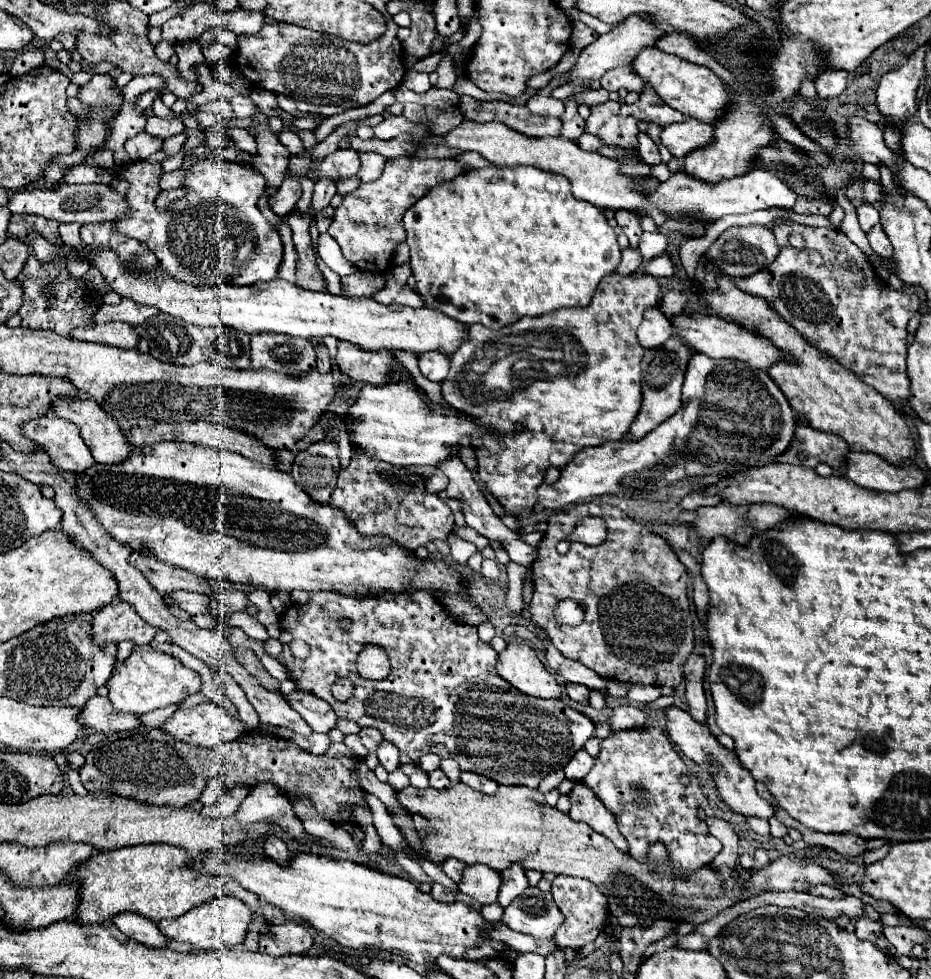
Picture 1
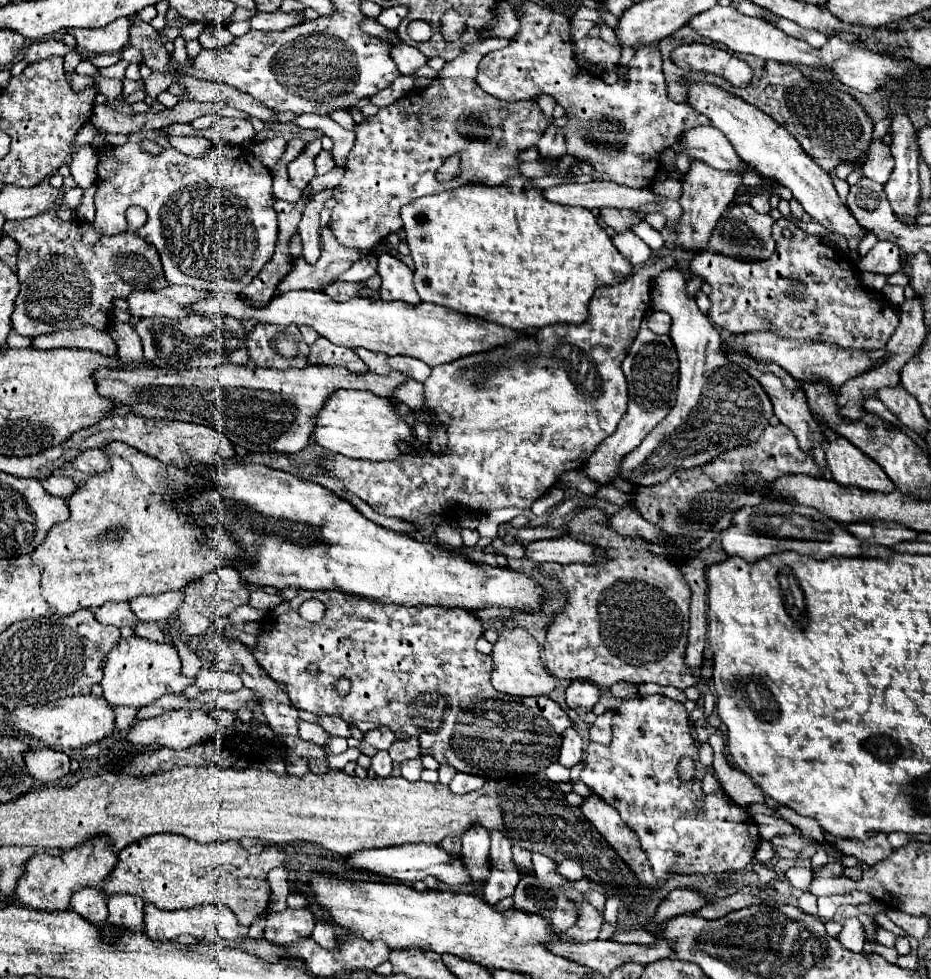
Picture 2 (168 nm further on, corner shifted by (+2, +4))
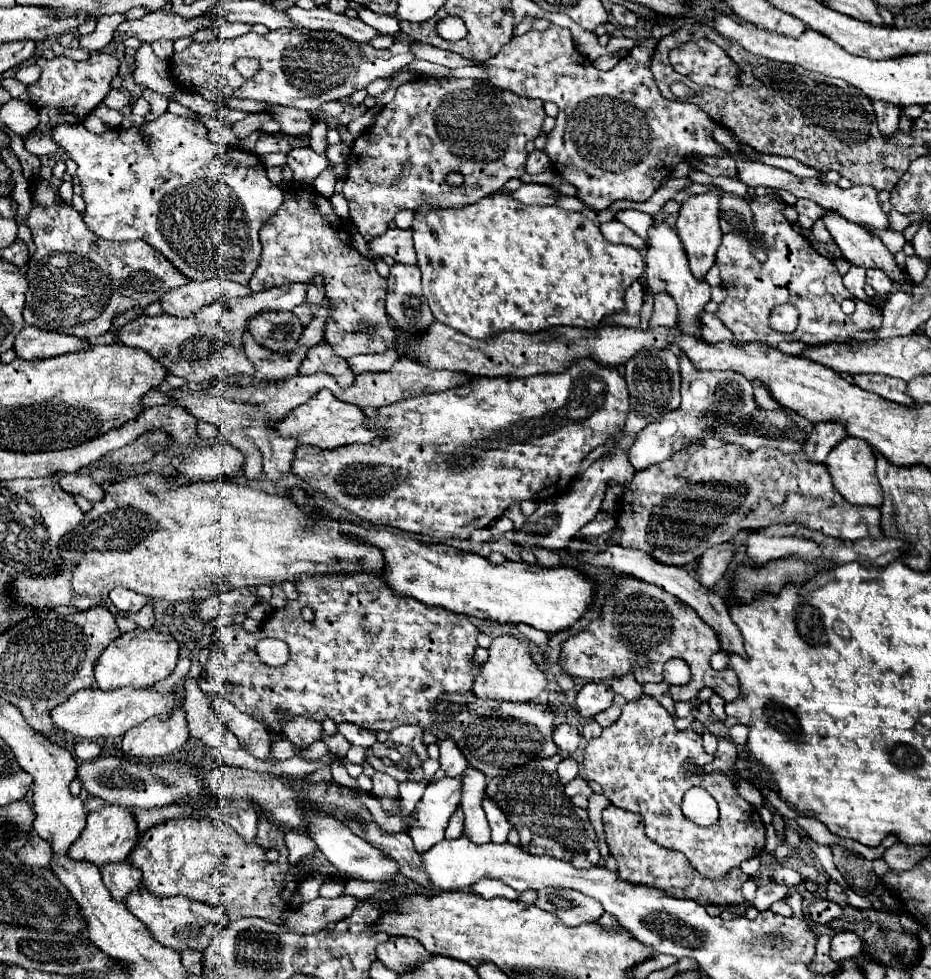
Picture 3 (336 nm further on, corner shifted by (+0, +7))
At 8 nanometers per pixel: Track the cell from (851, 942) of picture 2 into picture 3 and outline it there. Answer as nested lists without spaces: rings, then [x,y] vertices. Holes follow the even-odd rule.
[[[836,933],[832,937],[832,947],[830,947],[830,957],[834,961],[842,959],[854,959],[862,953],[862,943],[856,933]]]

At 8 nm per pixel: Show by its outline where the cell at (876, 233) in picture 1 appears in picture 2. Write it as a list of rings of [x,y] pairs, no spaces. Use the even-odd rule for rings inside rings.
[[[878,240],[874,248],[860,258],[858,268],[870,270],[870,272],[882,272],[882,274],[896,274],[898,272],[898,246],[890,244],[890,240]]]

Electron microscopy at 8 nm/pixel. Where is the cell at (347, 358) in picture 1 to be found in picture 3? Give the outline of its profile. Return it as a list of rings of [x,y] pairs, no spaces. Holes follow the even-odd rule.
[[[318,343],[316,347],[308,349],[308,355],[306,355],[306,359],[302,361],[302,365],[298,369],[298,373],[304,373],[304,375],[318,373],[318,371],[336,377],[336,383],[344,389],[354,383],[354,375],[348,369],[346,361],[342,357],[334,355],[332,349],[326,343]]]

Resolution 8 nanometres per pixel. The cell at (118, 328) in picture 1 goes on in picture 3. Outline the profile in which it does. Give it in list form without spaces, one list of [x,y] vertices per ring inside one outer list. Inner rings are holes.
[[[24,327],[14,341],[14,351],[24,361],[36,361],[36,359],[48,359],[56,355],[64,355],[70,351],[88,349],[90,345],[72,335],[60,335],[36,327]]]

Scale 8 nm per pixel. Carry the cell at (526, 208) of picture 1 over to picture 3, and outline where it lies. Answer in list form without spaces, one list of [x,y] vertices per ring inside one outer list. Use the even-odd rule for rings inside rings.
[[[494,195],[460,209],[424,207],[414,213],[414,247],[428,305],[440,323],[472,339],[488,339],[502,331],[536,333],[558,325],[598,327],[604,317],[626,311],[624,291],[644,273],[640,251],[608,243],[598,225],[576,211],[532,207],[508,195]]]

